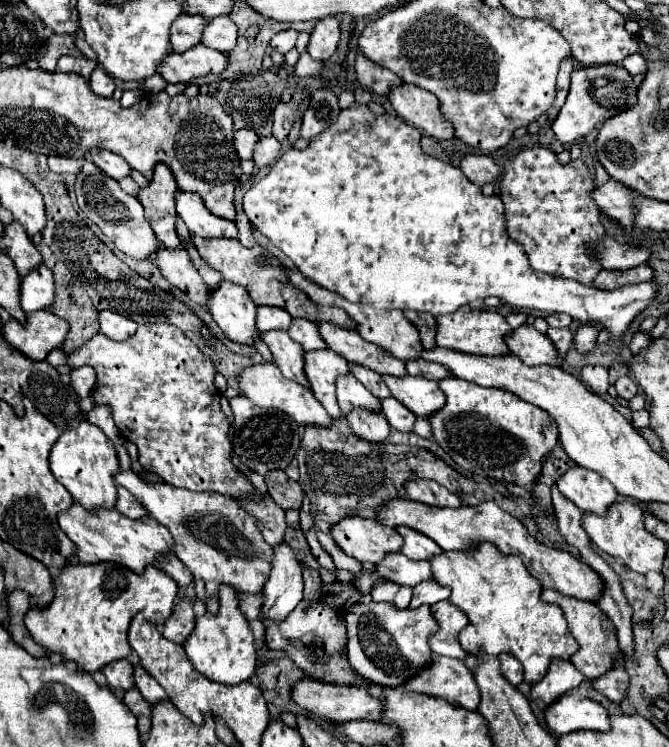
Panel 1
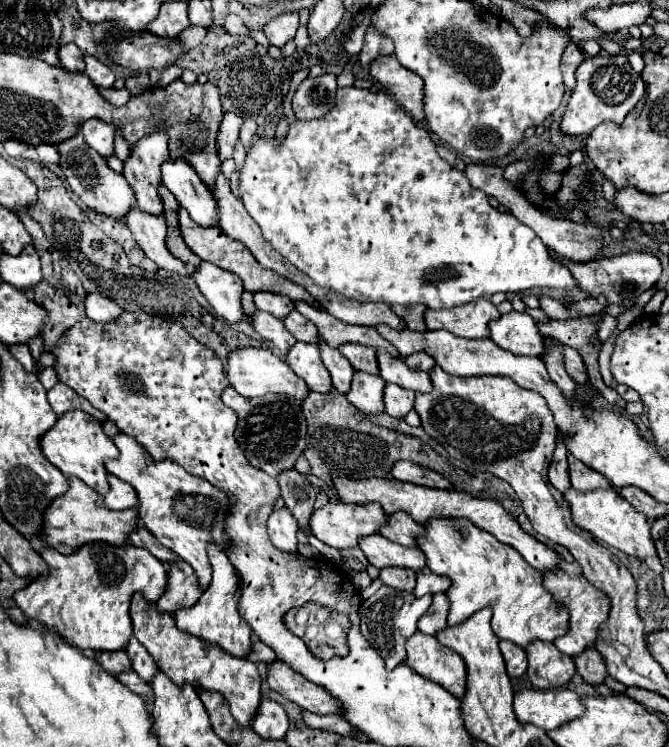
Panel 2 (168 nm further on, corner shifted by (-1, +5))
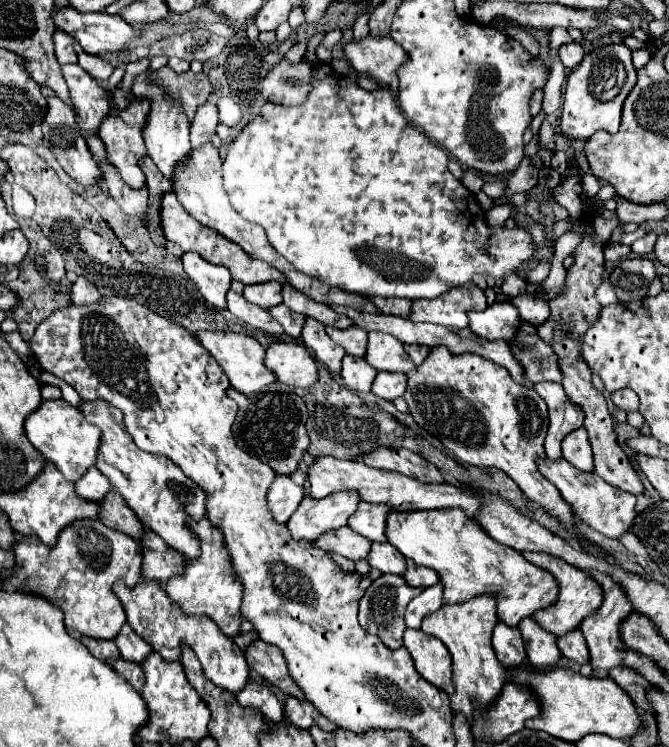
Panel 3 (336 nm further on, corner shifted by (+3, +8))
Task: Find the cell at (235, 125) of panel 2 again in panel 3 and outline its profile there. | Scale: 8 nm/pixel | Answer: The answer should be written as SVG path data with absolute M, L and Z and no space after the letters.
M204 102L196 110L196 116L194 116L192 124L190 124L190 142L192 142L192 148L200 148L204 142L210 142L212 134L216 132L216 124L218 124L216 104Z

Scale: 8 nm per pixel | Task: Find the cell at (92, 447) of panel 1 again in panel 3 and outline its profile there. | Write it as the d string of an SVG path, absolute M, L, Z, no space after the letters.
M42 400L40 408L36 412L28 414L28 420L24 422L24 430L32 446L56 468L62 472L66 480L76 482L88 466L96 462L98 444L100 444L100 430L96 426L88 424L78 408L68 404L66 400Z

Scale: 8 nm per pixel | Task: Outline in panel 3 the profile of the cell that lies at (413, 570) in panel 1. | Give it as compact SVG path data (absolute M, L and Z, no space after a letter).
M347 525L329 532L324 533L316 540L316 546L326 552L335 552L350 560L360 560L366 558L370 552L370 540L360 536Z

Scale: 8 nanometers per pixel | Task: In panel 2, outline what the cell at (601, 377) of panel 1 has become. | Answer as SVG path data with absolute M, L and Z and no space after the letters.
M564 345L564 365L566 365L566 371L568 375L578 381L578 383L586 383L590 377L588 377L588 371L586 371L586 365L582 361L582 357L578 355L576 349L570 349Z

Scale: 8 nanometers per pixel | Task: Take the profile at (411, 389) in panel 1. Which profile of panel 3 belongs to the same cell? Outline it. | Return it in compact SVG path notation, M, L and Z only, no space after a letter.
M370 332L368 334L368 350L364 354L364 360L380 370L386 372L410 372L414 368L412 360L408 360L408 354L404 352L400 340L394 336L388 336L384 332Z

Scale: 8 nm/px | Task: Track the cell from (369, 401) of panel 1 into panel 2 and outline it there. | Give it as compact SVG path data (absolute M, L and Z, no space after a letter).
M320 341L320 347L322 347L322 361L326 365L326 369L330 371L332 375L332 383L334 387L346 395L346 391L350 389L352 385L352 377L354 377L354 369L352 365L348 363L348 359L344 359L344 355L340 355L338 349L332 349L328 345L324 345Z

